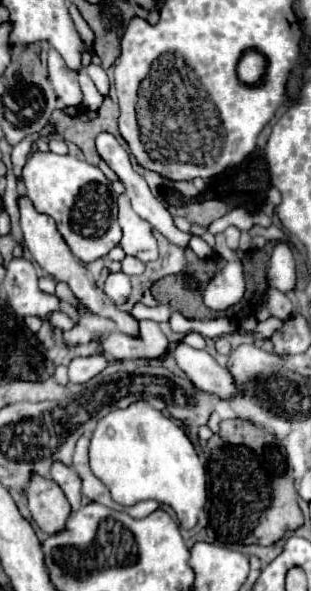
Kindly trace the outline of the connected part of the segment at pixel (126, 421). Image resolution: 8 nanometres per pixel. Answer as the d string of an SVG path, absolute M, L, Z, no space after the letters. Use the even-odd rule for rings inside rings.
M136 401L126 409L114 409L98 421L90 441L90 469L110 489L112 499L124 507L130 507L144 499L156 499L170 505L184 529L192 529L198 521L198 513L206 503L206 471L198 459L198 453L186 433L166 415L156 411L144 401Z

